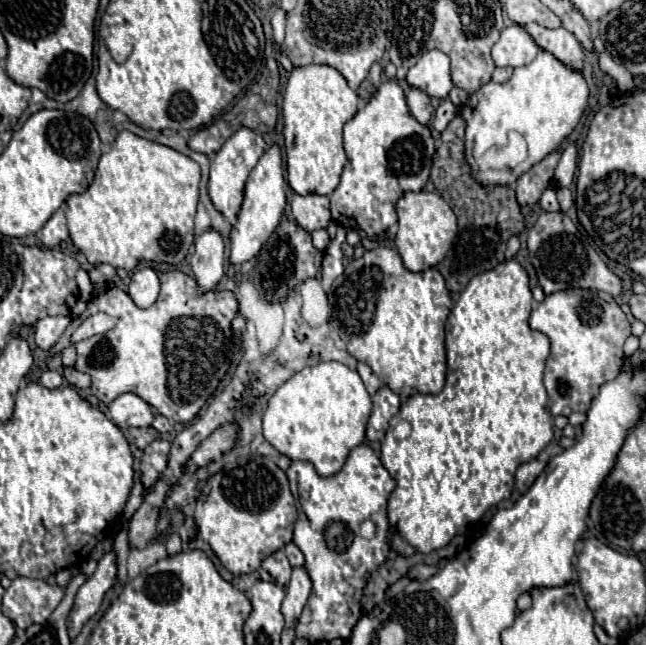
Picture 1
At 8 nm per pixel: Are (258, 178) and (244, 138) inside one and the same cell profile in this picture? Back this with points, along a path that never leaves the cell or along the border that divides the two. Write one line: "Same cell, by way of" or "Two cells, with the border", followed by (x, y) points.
Two cells, with the border (233, 225), (236, 223), (237, 215), (243, 202), (245, 183), (249, 173), (257, 166), (259, 159), (265, 154), (268, 146)

